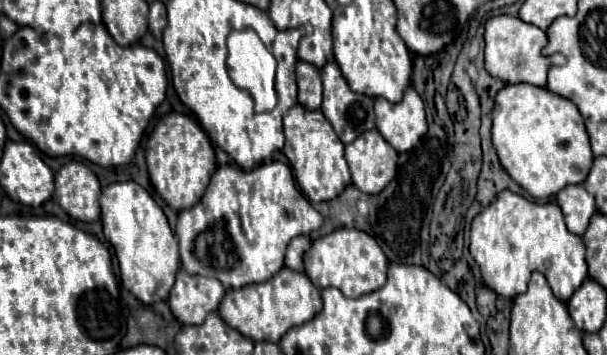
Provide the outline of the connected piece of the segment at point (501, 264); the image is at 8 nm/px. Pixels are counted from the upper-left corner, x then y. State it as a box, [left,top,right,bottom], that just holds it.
[470,190,588,302]

